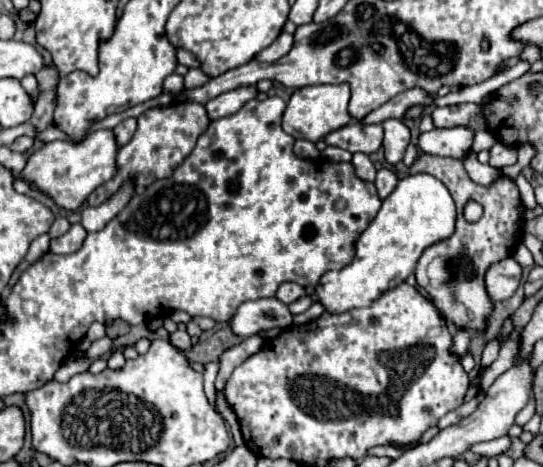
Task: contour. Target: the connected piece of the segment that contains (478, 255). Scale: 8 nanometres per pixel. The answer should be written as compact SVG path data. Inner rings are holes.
M423 154L415 160L415 164L409 168L411 174L431 174L439 178L451 192L455 206L457 206L457 226L455 234L447 240L441 240L433 246L429 246L419 262L417 262L417 284L431 296L433 304L439 308L441 316L449 320L453 326L461 326L467 330L483 330L485 320L493 310L493 302L487 296L483 276L487 268L493 262L503 260L511 254L515 244L521 238L519 226L521 226L521 214L523 204L519 198L519 190L513 180L507 176L501 176L491 186L479 186L475 184L469 174L463 168L463 162L457 158L443 158L443 156L429 156ZM469 200L479 202L485 208L485 214L479 222L467 222L463 218L463 208Z

